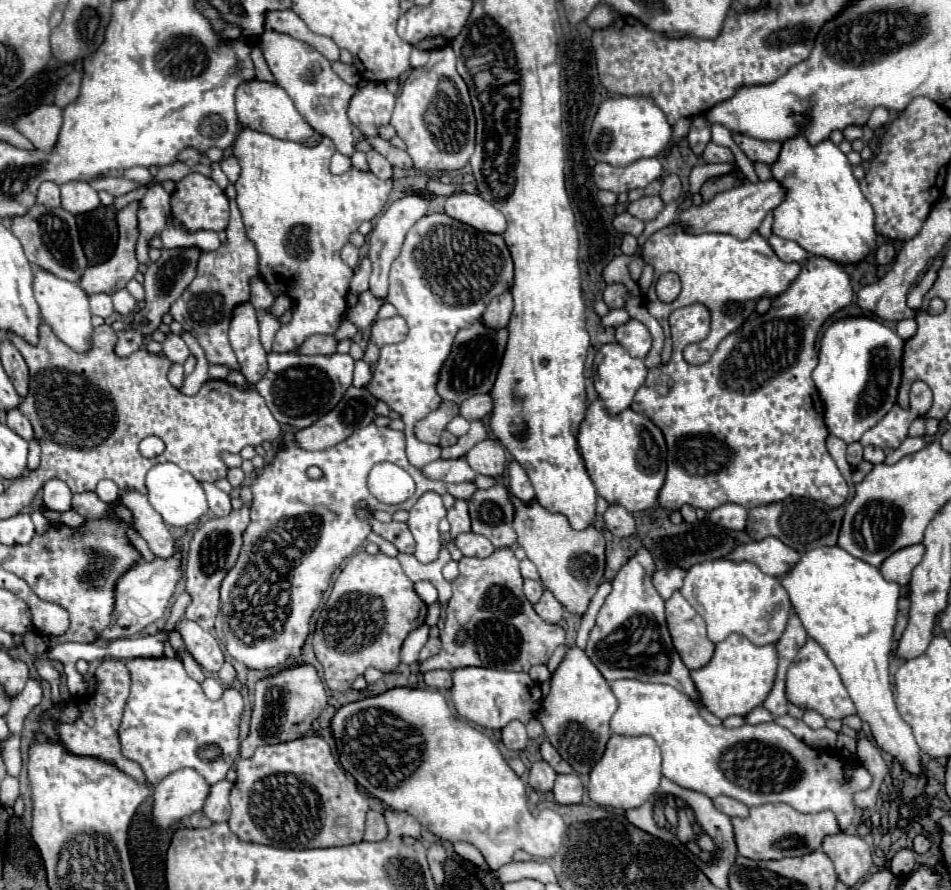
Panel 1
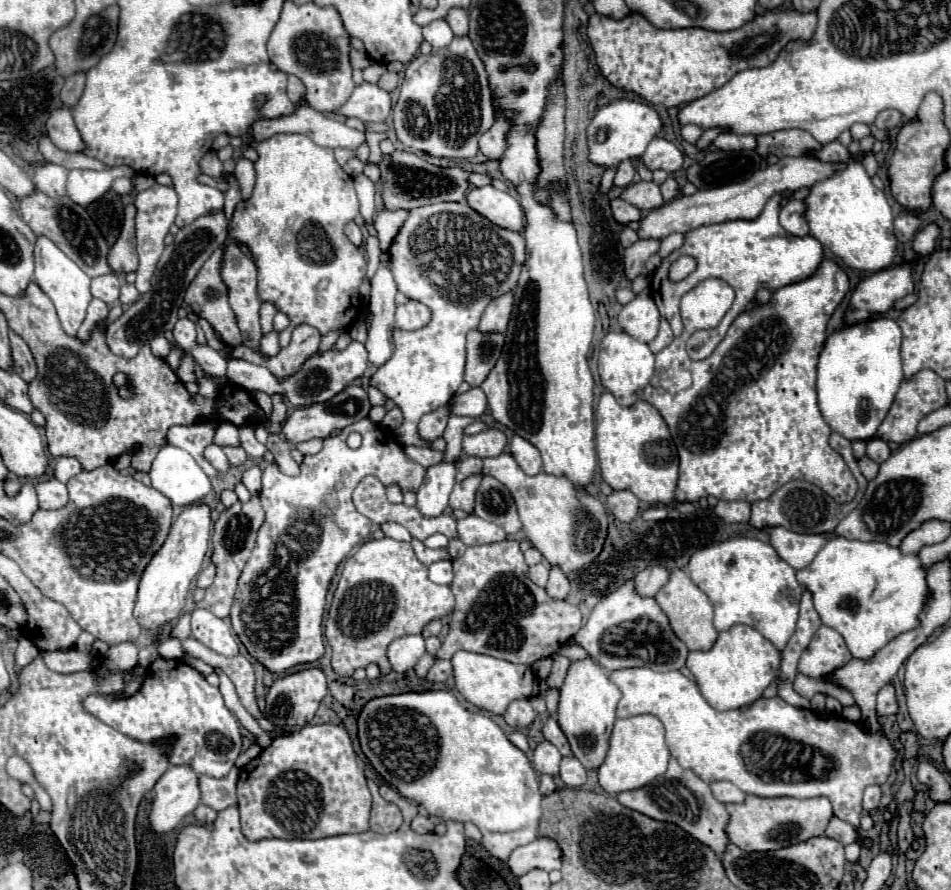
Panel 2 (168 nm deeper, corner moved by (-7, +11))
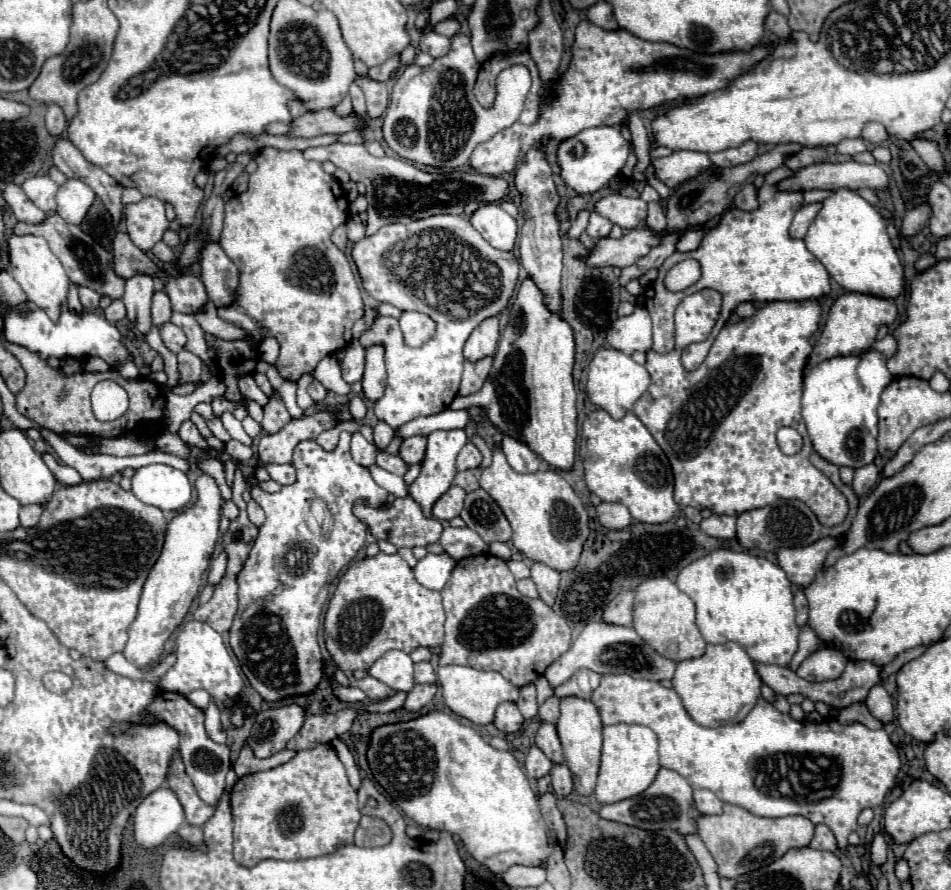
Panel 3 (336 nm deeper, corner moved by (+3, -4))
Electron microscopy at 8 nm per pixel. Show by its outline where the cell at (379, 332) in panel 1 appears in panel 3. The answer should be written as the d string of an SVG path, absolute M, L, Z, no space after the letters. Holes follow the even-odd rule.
M404 312L400 316L400 328L404 332L404 342L408 346L420 346L434 336L436 322L422 312Z

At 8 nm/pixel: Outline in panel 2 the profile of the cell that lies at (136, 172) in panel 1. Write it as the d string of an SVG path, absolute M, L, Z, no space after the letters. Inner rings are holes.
M126 165L112 167L108 171L90 171L90 169L74 169L68 175L68 197L78 205L90 205L98 197L102 197L110 183L116 177L132 177L134 171Z

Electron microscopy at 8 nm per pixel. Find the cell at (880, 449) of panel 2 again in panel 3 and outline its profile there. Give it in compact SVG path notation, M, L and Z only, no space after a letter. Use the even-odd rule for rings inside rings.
M868 464L868 466L862 466L854 472L854 482L852 482L852 490L856 492L858 498L862 496L868 496L868 492L872 492L872 488L878 484L880 480L880 472L874 464Z

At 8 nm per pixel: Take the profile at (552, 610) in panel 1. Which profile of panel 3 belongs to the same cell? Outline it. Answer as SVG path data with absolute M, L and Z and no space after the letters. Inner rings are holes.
M534 562L530 570L532 570L530 578L534 580L540 598L552 606L556 600L556 594L558 594L558 586L560 586L560 572L556 572L554 568L540 564L540 562Z

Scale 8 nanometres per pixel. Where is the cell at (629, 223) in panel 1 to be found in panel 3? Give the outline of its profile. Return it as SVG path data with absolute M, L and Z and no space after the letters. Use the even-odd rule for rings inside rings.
M590 212L590 220L588 220L588 226L586 226L586 234L592 236L592 238L602 238L602 236L608 236L612 230L612 222L596 212Z

